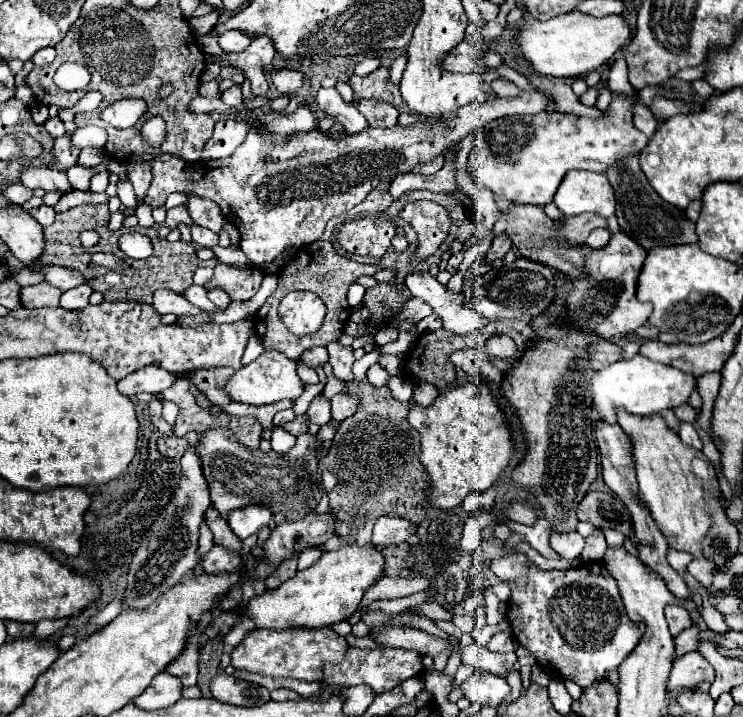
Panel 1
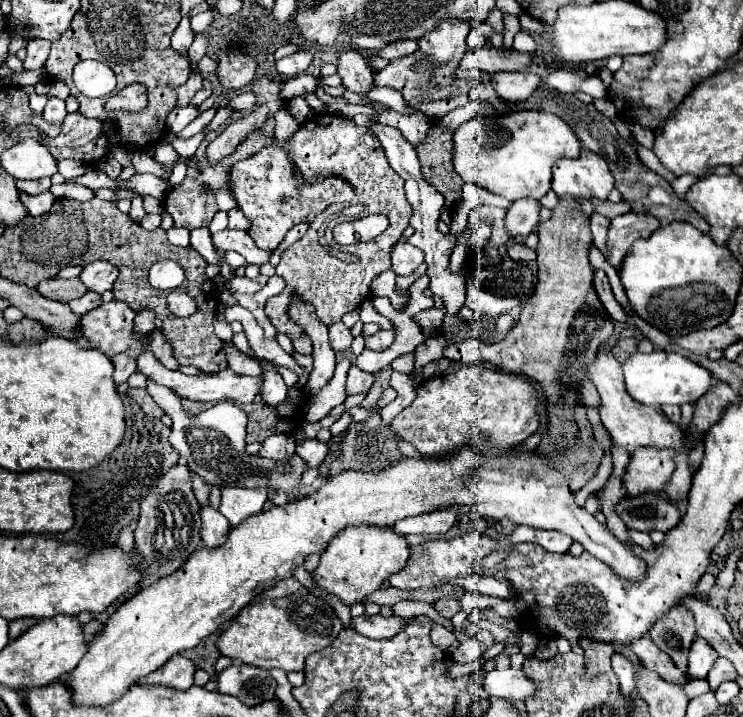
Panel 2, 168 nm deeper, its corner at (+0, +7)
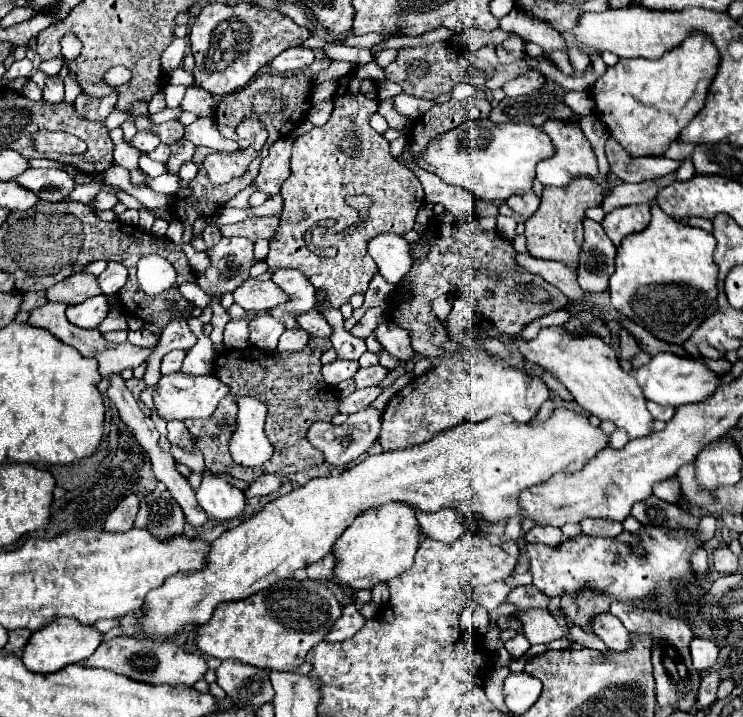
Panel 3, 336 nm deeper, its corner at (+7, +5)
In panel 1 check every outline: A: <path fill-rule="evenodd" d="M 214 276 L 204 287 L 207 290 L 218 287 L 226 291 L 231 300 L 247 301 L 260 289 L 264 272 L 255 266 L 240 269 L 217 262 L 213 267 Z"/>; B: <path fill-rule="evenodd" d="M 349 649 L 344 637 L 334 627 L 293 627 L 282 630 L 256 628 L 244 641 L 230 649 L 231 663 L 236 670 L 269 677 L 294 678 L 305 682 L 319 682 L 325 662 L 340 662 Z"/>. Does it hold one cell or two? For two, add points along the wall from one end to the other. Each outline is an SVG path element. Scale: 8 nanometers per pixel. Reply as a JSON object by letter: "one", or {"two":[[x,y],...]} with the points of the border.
{"A":"one","B":"one"}

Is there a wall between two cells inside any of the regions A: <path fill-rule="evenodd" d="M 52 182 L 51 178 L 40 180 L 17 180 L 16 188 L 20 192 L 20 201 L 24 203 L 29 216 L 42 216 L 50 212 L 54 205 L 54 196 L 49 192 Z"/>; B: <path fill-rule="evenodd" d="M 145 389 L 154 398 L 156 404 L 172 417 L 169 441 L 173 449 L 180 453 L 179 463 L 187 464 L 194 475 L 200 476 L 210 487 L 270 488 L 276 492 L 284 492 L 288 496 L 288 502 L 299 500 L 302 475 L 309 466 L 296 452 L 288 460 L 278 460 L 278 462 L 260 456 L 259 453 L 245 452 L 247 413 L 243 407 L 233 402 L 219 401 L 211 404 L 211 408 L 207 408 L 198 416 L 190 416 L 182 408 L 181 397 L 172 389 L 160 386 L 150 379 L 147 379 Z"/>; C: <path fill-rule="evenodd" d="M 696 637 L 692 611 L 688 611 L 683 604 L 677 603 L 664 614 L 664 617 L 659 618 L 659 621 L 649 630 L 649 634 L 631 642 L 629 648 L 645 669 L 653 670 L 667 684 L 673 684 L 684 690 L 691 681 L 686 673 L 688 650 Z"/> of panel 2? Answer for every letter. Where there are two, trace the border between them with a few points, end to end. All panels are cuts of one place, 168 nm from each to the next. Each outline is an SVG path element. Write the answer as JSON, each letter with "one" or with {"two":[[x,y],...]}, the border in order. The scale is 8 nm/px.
{"A":{"two":[[48,191],[41,191],[35,195],[20,193]]},"B":"one","C":{"two":[[649,634],[648,636],[685,673]]}}

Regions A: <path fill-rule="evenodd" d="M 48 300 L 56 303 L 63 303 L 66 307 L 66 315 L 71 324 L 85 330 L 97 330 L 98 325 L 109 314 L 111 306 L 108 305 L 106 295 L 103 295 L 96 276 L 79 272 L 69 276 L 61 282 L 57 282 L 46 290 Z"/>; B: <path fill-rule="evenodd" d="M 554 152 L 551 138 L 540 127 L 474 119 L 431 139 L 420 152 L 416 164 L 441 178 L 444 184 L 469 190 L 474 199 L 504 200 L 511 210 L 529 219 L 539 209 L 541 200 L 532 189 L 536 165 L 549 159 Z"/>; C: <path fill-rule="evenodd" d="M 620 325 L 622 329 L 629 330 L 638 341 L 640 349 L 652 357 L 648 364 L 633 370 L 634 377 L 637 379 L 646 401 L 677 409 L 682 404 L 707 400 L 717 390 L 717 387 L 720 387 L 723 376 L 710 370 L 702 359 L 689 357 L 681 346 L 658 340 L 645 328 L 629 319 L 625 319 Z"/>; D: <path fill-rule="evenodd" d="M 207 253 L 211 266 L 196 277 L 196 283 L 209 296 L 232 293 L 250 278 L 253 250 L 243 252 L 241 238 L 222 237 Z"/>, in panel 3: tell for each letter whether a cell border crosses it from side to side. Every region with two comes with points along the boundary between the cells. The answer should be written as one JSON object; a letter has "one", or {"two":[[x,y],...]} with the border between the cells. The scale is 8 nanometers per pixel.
{"A":{"two":[[102,295],[93,295],[83,301],[67,306]]},"B":{"two":[[532,189],[510,195],[505,200]]},"C":{"two":[[651,356],[664,350],[688,356]]},"D":"one"}

